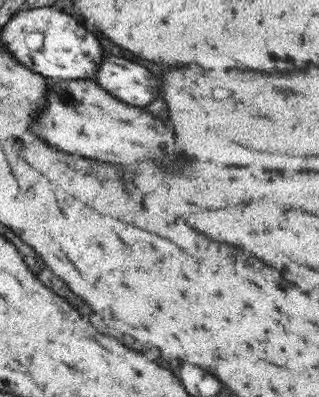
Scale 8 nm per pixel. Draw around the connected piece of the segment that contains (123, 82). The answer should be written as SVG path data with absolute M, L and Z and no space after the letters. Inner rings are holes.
M104 56L96 82L114 98L133 107L146 106L158 96L158 84L144 68L118 56ZM146 86L146 90L144 90Z

